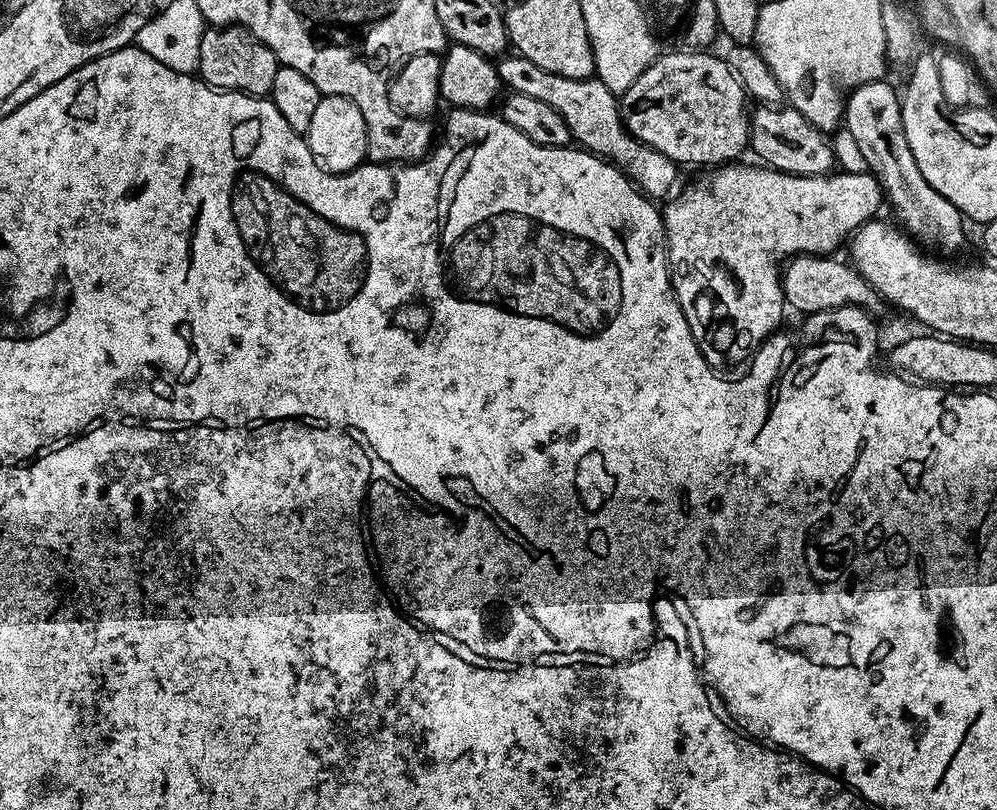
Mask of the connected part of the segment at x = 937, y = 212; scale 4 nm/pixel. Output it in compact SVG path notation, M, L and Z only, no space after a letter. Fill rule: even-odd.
M884 78L872 80L869 84L859 84L857 88L851 89L847 93L843 118L846 131L854 134L854 142L858 142L858 150L862 150L862 155L866 158L868 171L875 176L880 187L884 189L887 207L892 207L893 214L905 224L904 228L917 241L925 240L928 244L937 244L944 252L956 252L964 244L965 221L959 210L946 198L942 198L942 194L938 194L938 190L934 190L934 186L930 186L930 182L926 182L926 178L922 178L922 174L914 162L914 154L910 154L910 142L906 142L906 134L902 126L902 110L900 109L901 97L898 95L897 89L895 92L886 81L887 79Z

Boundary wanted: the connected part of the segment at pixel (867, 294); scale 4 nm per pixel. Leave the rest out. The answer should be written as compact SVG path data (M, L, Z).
M794 256L783 265L782 283L784 286L784 303L789 309L797 308L803 314L829 312L849 304L863 308L869 314L876 314L882 305L882 297L875 288L862 278L862 274L851 263L843 264L826 256Z

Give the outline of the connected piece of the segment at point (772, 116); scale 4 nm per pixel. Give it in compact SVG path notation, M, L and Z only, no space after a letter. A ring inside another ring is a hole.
M791 106L753 107L748 125L748 142L750 152L760 159L757 161L777 172L789 172L791 176L826 176L837 167L833 141Z

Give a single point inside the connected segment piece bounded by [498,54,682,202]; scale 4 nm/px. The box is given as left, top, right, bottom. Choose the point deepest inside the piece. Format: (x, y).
(597, 125)

